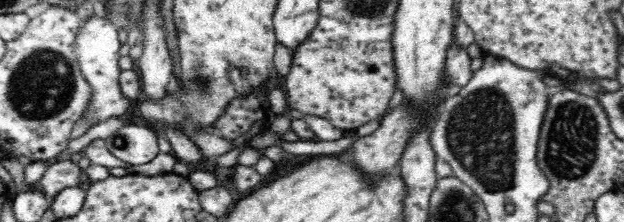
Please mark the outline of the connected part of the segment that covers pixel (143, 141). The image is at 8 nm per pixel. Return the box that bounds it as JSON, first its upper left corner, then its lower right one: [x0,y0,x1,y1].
[106,125,158,165]

